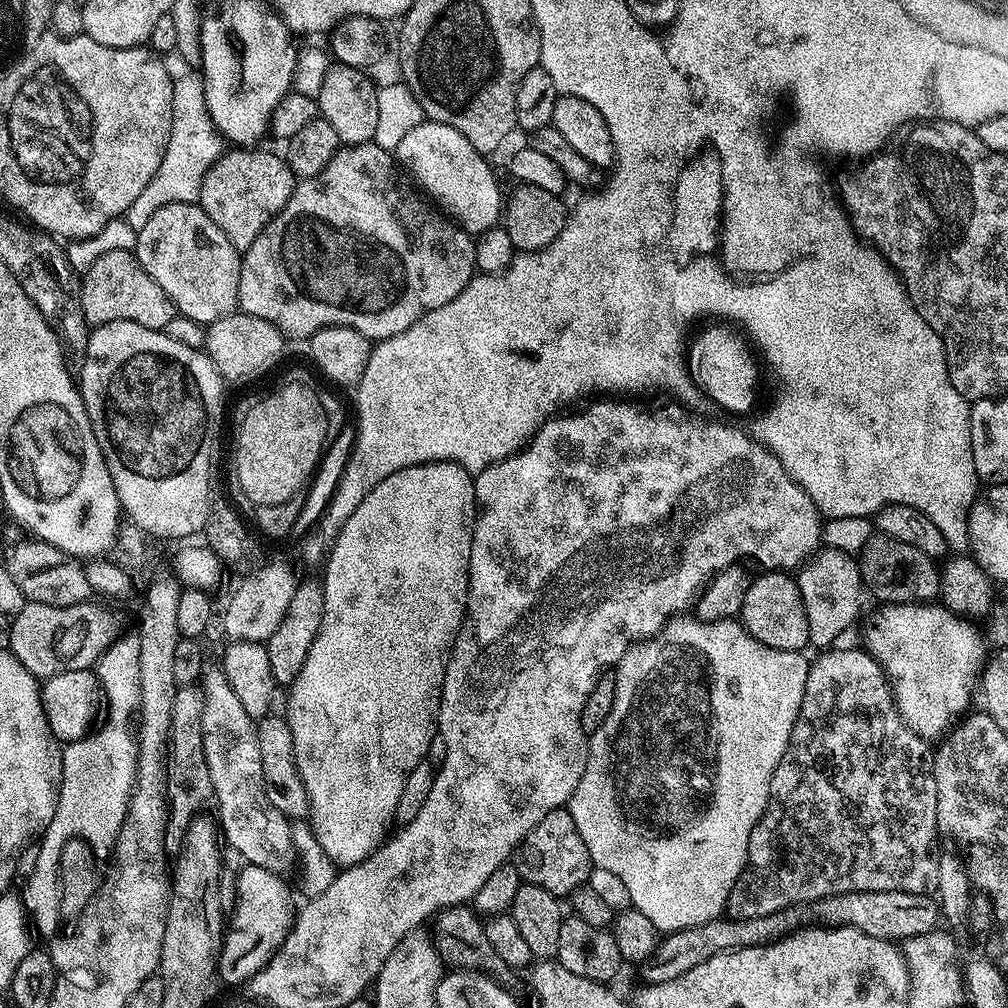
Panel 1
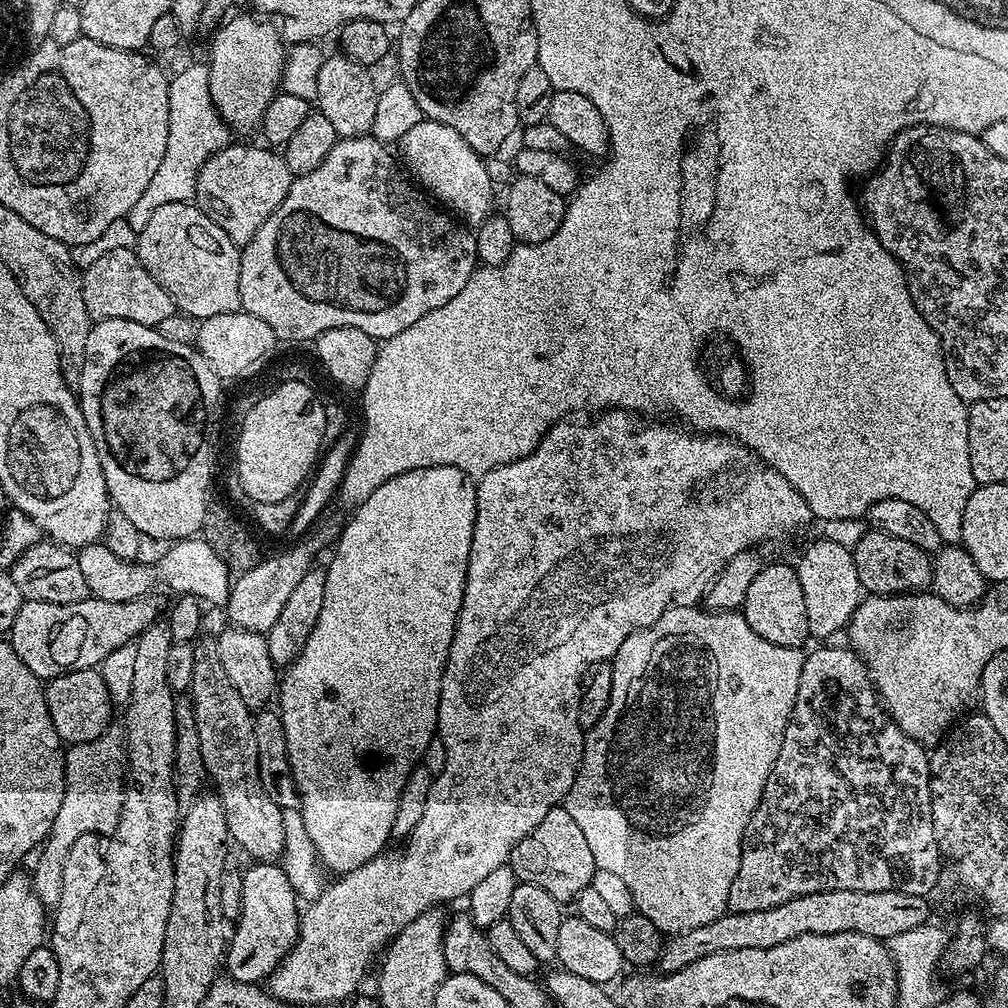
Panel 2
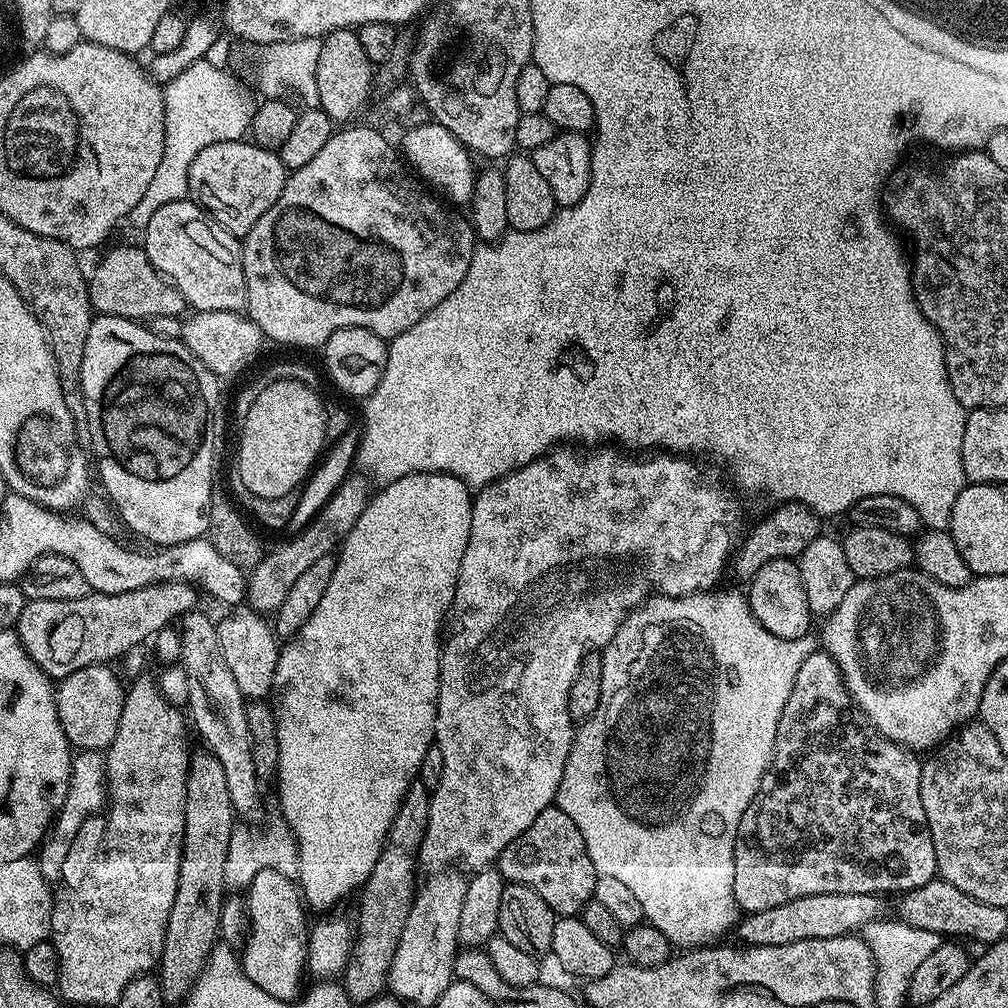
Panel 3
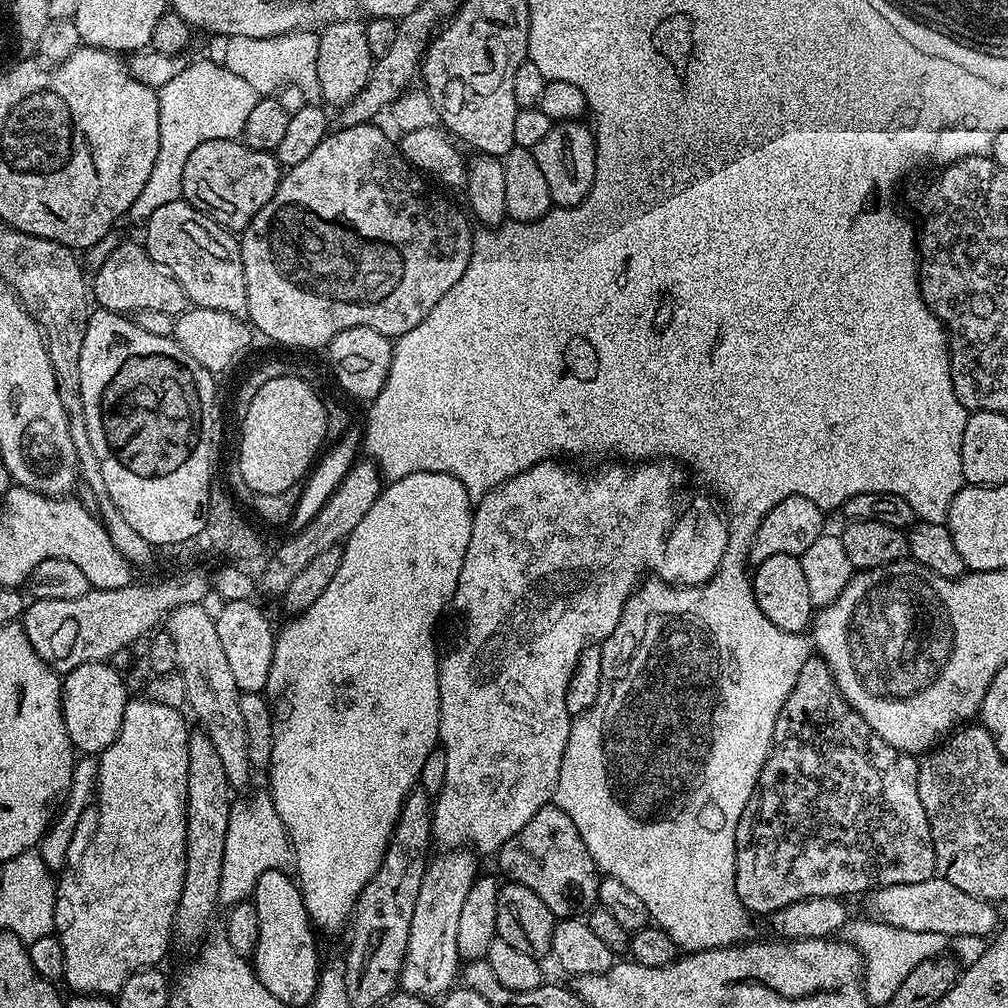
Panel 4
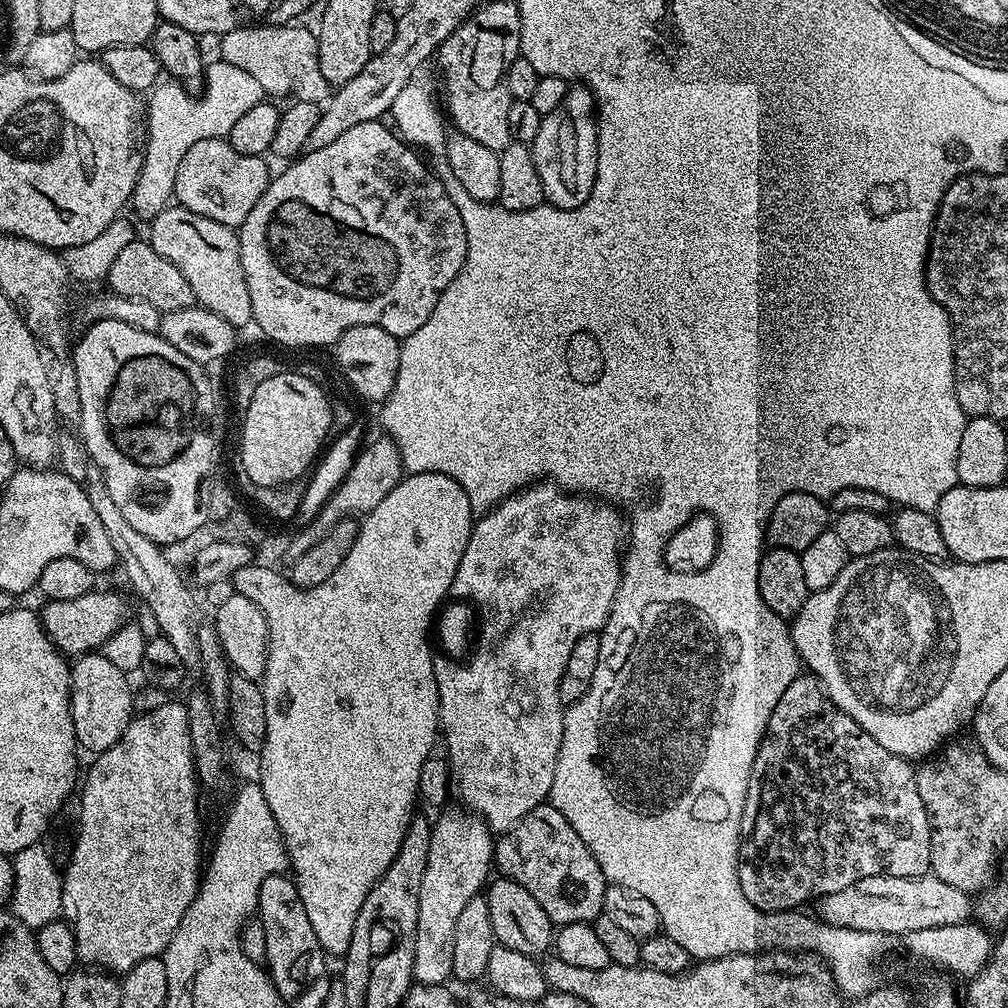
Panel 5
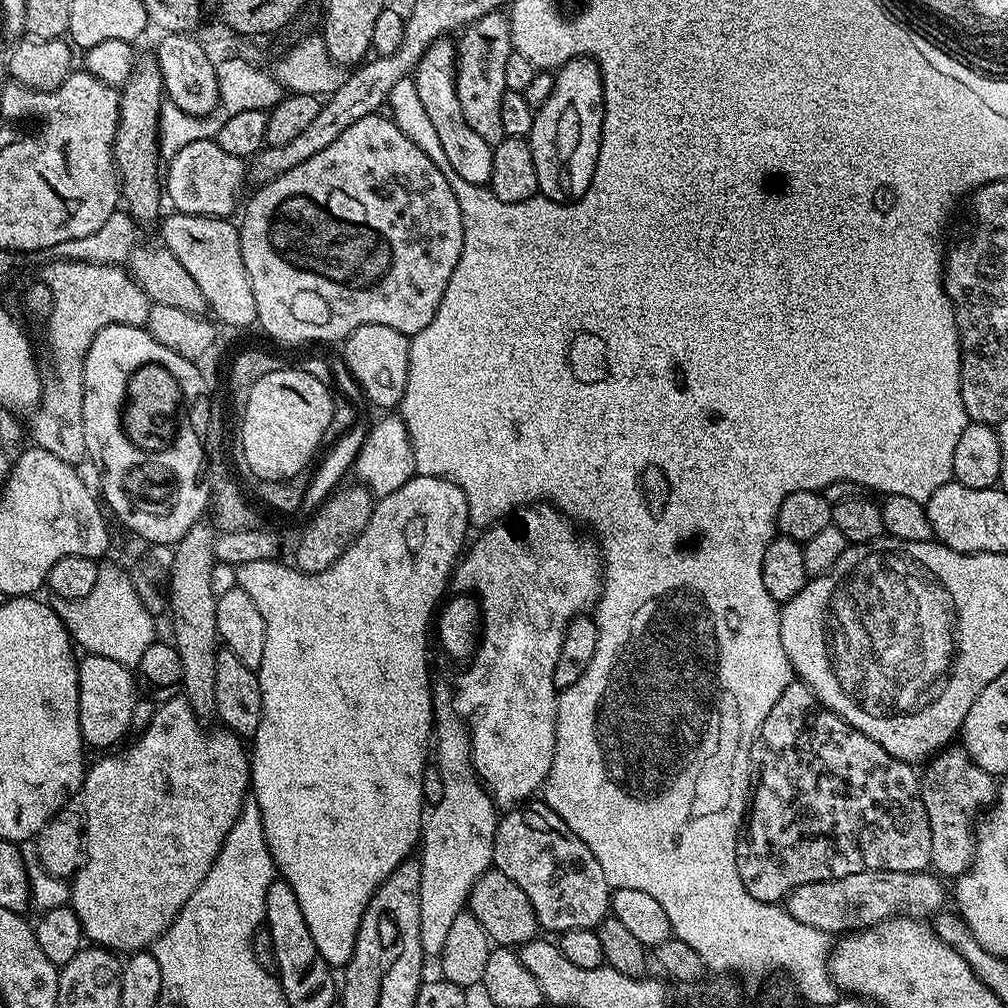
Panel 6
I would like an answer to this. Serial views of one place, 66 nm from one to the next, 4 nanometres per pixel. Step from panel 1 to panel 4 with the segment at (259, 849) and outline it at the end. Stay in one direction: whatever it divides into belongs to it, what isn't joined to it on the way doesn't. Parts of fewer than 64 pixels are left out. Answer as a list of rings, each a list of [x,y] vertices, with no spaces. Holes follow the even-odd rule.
[[[203,603],[183,604],[178,606],[168,615],[166,630],[174,638],[174,646],[178,650],[178,662],[176,663],[180,677],[186,682],[186,694],[188,695],[187,707],[197,716],[199,727],[210,734],[210,740],[218,749],[218,755],[222,757],[222,766],[226,770],[229,789],[244,788],[248,779],[254,775],[254,769],[248,760],[248,735],[246,726],[242,722],[242,706],[240,705],[241,690],[234,682],[234,673],[230,671],[230,665],[226,654],[222,651],[222,642],[218,639],[218,626],[215,620],[206,614]]]

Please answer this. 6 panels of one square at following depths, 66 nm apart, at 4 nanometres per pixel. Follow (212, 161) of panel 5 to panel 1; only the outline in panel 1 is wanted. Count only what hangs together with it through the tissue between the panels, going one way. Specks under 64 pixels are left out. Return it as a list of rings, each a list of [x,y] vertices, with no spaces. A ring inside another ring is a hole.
[[[228,150],[220,155],[205,175],[198,201],[214,226],[230,238],[241,254],[252,245],[254,238],[258,238],[258,234],[262,234],[272,217],[283,210],[286,202],[290,202],[290,194],[298,183],[283,155],[256,151],[260,150]]]

